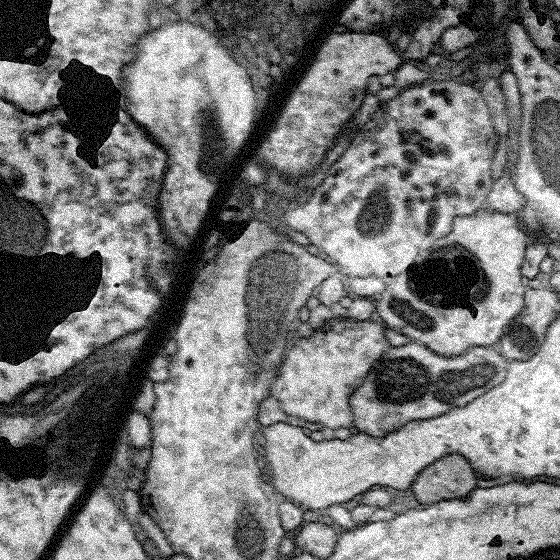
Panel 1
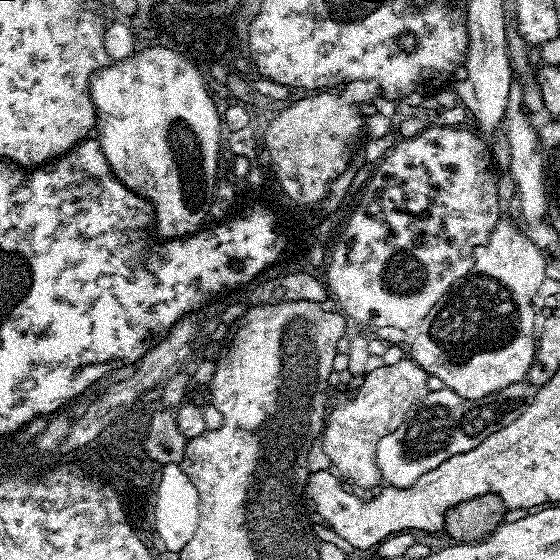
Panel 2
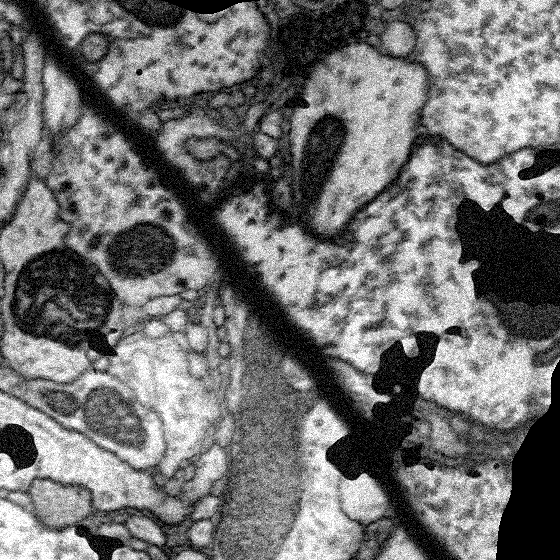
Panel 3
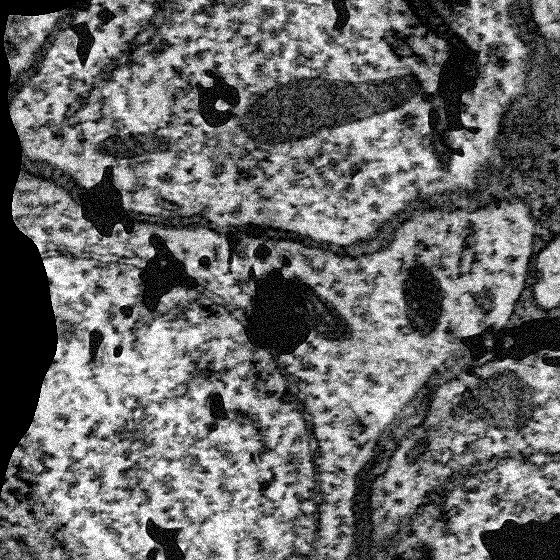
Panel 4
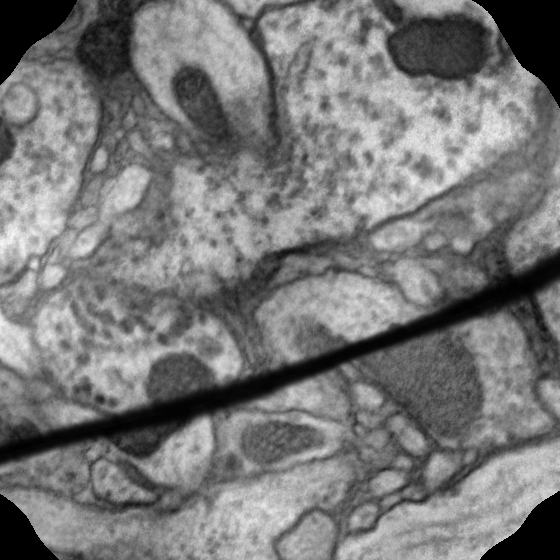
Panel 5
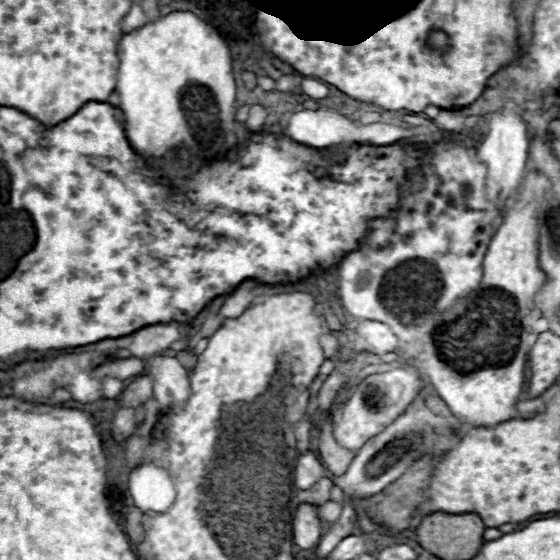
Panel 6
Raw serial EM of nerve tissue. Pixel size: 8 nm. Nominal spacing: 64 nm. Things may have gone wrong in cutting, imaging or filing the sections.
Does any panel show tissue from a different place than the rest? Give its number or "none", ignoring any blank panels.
4

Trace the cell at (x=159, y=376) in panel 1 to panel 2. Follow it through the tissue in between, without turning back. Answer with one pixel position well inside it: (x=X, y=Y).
(x=191, y=421)

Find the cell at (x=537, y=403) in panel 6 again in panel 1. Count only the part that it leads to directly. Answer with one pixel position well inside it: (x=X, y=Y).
(x=401, y=390)

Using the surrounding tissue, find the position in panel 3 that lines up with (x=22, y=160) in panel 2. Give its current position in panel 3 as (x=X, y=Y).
(x=494, y=157)

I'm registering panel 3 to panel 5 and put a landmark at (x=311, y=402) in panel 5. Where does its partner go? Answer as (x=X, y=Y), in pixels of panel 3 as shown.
(x=174, y=421)

